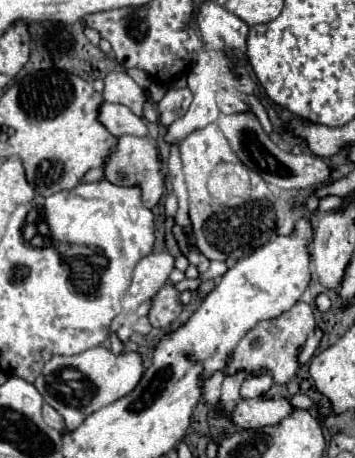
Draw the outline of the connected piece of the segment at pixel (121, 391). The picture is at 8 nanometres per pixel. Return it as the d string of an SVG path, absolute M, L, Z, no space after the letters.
M93 347L73 357L57 355L51 361L47 361L41 375L35 381L35 387L43 395L43 399L63 415L67 429L73 431L91 413L129 395L133 387L137 387L143 373L145 367L143 357L139 353L129 351L113 355L107 347Z

